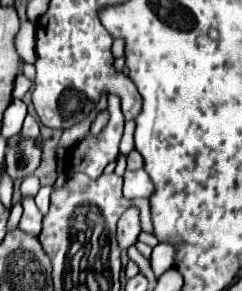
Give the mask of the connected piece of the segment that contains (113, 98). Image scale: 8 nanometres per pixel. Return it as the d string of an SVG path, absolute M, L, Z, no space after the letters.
M116 94L108 96L108 122L96 136L86 136L76 142L70 152L70 170L80 170L90 178L98 178L106 164L118 156L118 144L122 138L122 110L120 98Z

